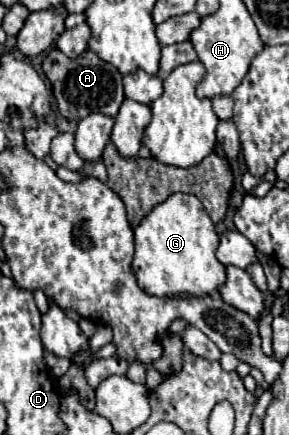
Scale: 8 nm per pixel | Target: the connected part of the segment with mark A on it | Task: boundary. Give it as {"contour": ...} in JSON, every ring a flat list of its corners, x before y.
{"contour":[[51,49,47,53,47,57,43,59,41,67,43,67,43,73,47,75,47,79,51,83,53,97,57,101,57,109,63,117,79,121,91,113,103,113,109,117,117,115,119,105,125,99,121,73,113,65,101,61,91,49,87,49,77,59,69,59,59,49]]}

